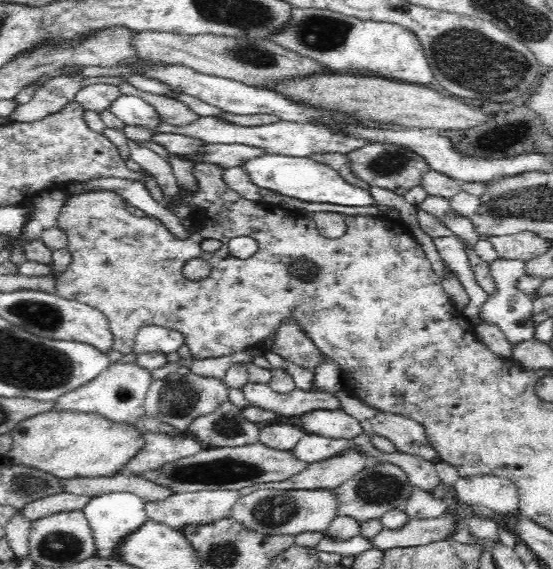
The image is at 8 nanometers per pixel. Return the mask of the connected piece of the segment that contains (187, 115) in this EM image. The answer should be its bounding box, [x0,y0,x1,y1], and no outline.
[118,82,201,126]

